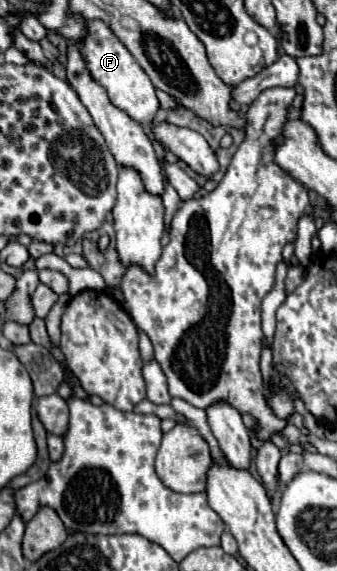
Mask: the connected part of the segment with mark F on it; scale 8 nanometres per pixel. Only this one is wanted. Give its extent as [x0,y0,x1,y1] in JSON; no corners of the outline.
[81,20,160,128]

